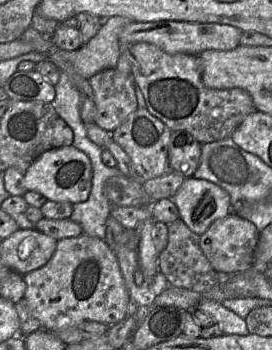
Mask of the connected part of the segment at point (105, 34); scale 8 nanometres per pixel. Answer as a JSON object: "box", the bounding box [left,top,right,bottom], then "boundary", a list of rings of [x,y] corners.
{"box":[20,16,131,79],"boundary":[[[113,16],[106,19],[100,27],[97,34],[92,37],[86,44],[79,49],[68,51],[56,46],[50,37],[44,37],[39,31],[32,26],[27,28],[21,35],[20,39],[23,42],[31,43],[33,50],[48,56],[48,58],[59,68],[66,72],[67,67],[72,66],[74,70],[86,79],[90,79],[96,73],[115,68],[120,57],[119,33],[131,20],[122,16]]]}

